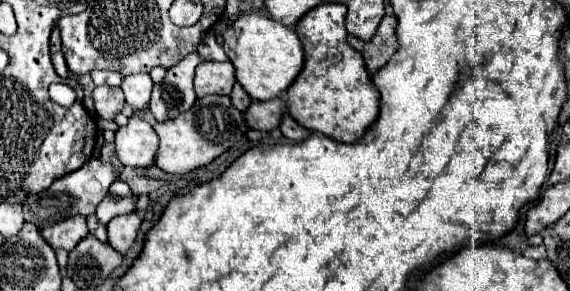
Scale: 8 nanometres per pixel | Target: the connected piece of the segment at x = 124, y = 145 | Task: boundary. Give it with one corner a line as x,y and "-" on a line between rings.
133,115
125,127
115,133
117,157
129,167
151,167
155,165
155,153
159,147
159,137
153,127
141,117

